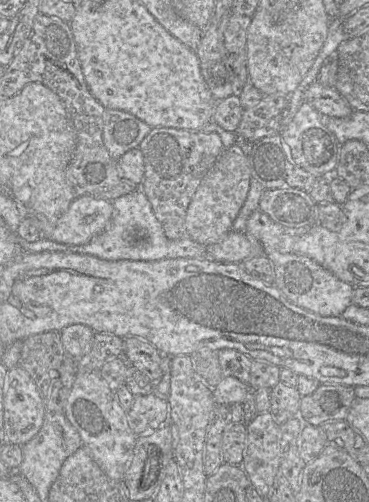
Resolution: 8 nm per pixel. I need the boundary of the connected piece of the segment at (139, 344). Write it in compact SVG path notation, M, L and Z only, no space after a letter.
M127 337L124 339L124 353L153 384L159 382L162 354L152 344L138 337Z

